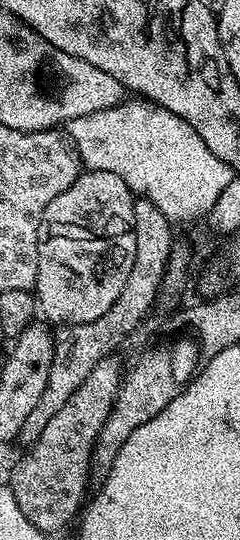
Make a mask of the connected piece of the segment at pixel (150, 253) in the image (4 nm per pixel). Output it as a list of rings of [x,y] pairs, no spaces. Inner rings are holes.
[[[140,197],[135,200],[133,207],[133,232],[136,238],[136,255],[133,258],[132,272],[128,275],[120,296],[108,309],[104,316],[95,321],[73,324],[67,331],[66,337],[60,339],[54,348],[53,361],[48,373],[48,382],[35,408],[28,414],[21,427],[18,438],[19,444],[29,447],[34,444],[44,431],[52,417],[64,409],[76,389],[84,383],[92,369],[104,359],[111,358],[114,352],[145,317],[151,309],[156,297],[159,298],[167,263],[174,248],[172,241],[172,222],[167,218],[165,210],[148,200]]]

